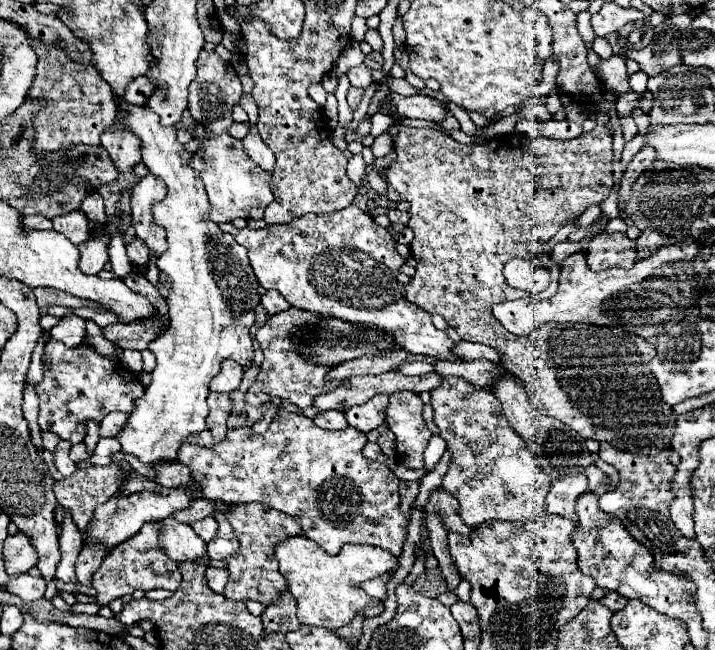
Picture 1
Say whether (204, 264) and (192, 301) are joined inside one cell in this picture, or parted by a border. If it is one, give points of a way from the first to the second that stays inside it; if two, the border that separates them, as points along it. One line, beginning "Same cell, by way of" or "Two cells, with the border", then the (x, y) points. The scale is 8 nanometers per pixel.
Same cell, by way of (201, 283)

